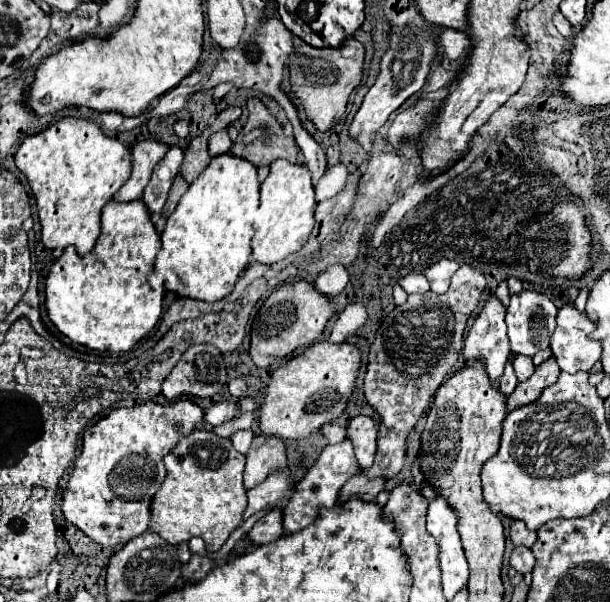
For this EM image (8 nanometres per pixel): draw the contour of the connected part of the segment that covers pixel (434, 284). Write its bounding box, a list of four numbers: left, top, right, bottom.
[425,260,459,294]

